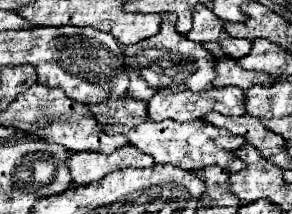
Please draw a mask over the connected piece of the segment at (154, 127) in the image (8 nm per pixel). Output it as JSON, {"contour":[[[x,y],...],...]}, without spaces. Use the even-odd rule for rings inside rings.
{"contour":[[[148,120],[136,128],[130,128],[126,132],[126,138],[138,150],[150,154],[156,160],[156,164],[170,164],[170,166],[178,166],[182,170],[220,166],[226,172],[240,172],[246,168],[244,162],[236,156],[236,150],[242,144],[246,144],[246,140],[228,130],[216,128],[204,120],[196,120],[196,122],[174,122],[174,120],[152,122],[152,120]]]}

